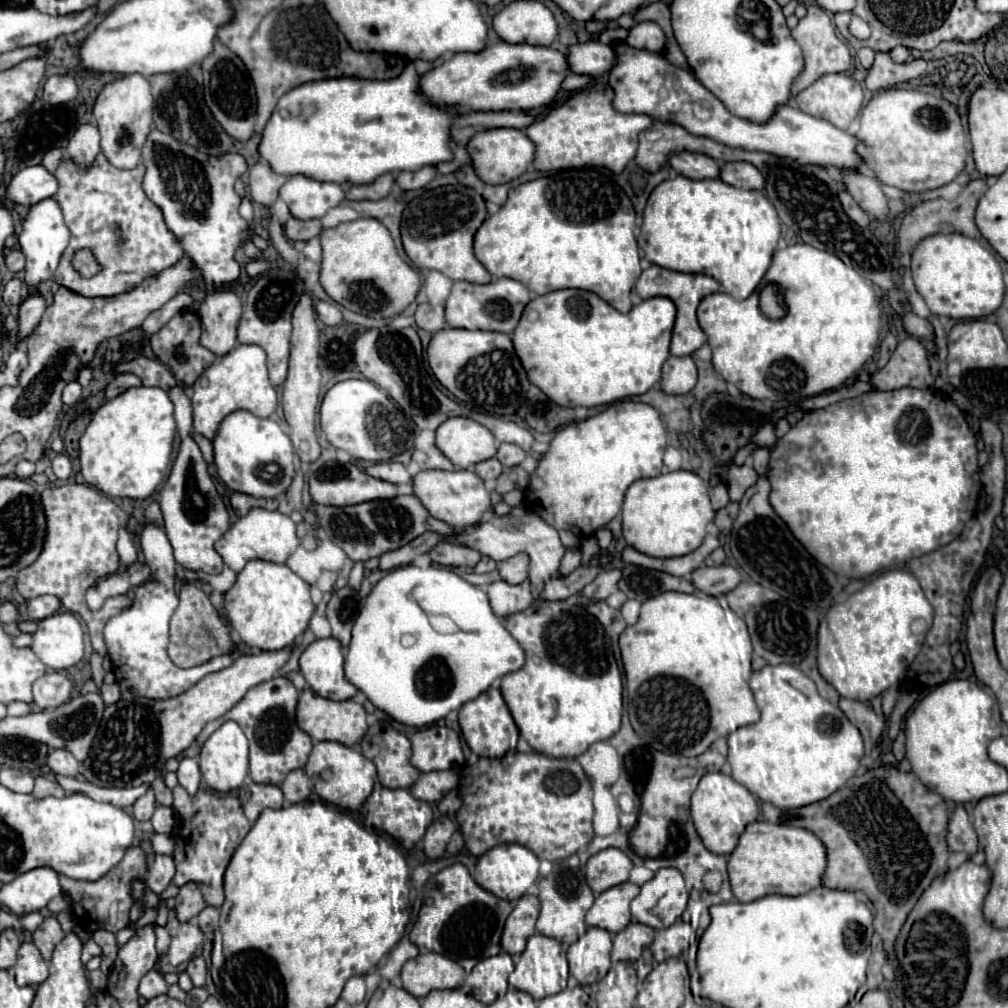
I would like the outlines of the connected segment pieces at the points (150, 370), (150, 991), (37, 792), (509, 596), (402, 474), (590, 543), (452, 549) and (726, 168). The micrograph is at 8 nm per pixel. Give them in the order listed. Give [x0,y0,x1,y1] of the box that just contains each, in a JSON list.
[[112,355,178,391],[138,971,168,999],[32,775,66,799],[486,581,534,619],[366,461,412,485],[582,537,598,563],[430,541,482,567],[720,161,764,191]]

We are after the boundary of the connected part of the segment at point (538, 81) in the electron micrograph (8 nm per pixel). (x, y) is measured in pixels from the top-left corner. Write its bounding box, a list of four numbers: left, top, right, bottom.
[422,41,568,113]

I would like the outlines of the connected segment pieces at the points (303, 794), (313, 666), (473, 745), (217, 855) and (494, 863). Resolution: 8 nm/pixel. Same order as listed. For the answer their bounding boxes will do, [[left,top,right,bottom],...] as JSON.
[[280,769,312,803],[300,637,356,701],[458,687,519,757],[172,785,252,907],[474,843,540,901]]

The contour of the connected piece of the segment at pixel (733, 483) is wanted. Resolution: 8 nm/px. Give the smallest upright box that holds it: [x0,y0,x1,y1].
[726,465,758,501]

